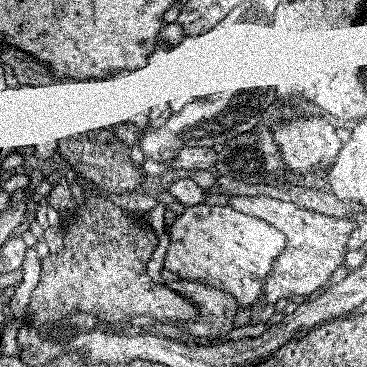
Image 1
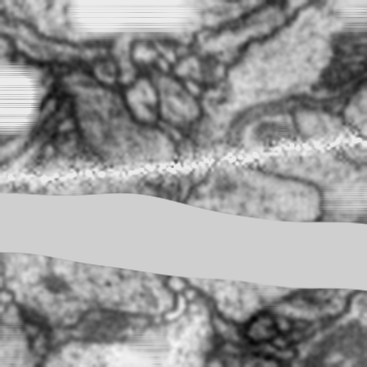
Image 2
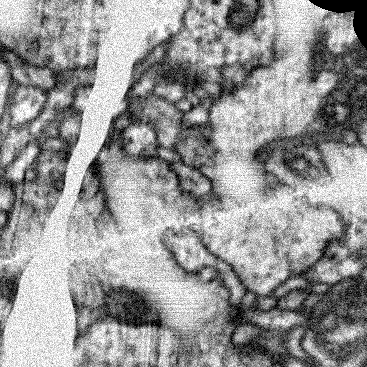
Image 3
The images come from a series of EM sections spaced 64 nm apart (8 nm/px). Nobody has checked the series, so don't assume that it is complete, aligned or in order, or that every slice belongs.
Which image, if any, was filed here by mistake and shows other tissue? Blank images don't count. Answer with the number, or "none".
none

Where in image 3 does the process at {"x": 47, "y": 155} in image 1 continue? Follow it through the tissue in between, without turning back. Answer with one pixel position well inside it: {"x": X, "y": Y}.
{"x": 26, "y": 103}

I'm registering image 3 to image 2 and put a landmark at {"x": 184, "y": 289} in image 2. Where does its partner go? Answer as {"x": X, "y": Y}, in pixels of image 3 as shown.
{"x": 203, "y": 262}

